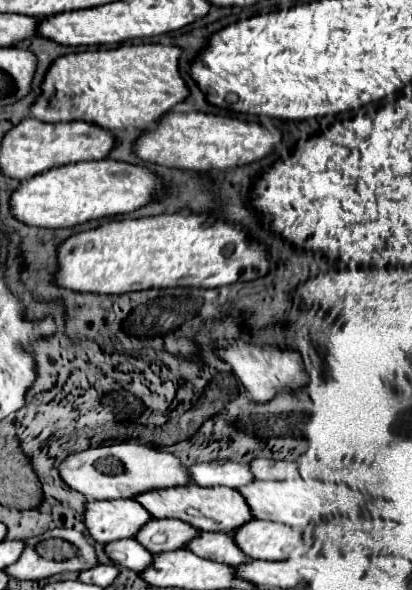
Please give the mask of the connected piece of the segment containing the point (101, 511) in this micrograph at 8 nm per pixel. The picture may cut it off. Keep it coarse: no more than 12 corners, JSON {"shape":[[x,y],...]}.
{"shape":[[134,500],[86,502],[86,536],[134,538],[152,516]]}

